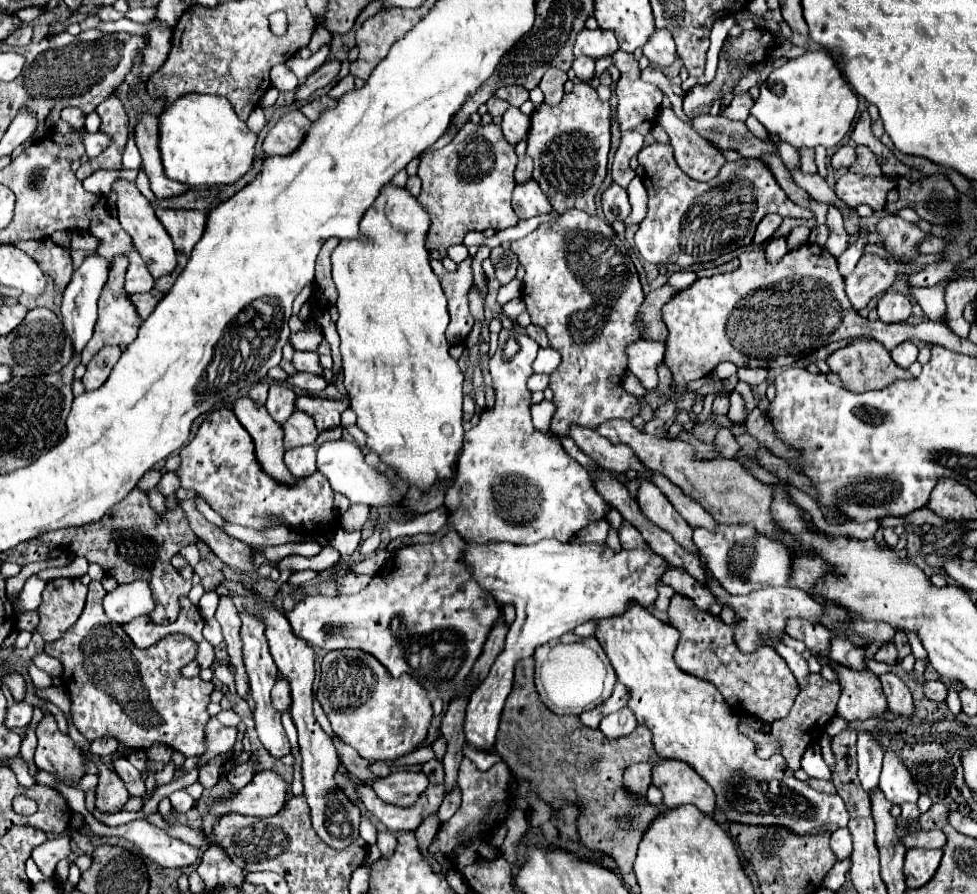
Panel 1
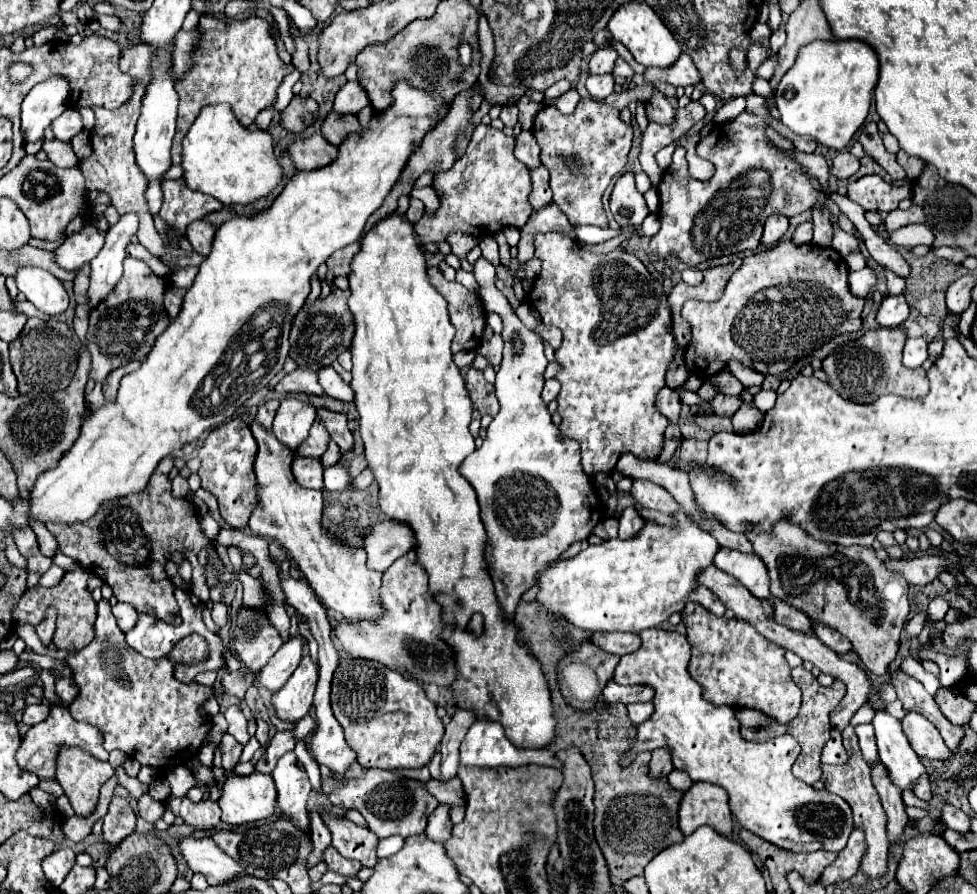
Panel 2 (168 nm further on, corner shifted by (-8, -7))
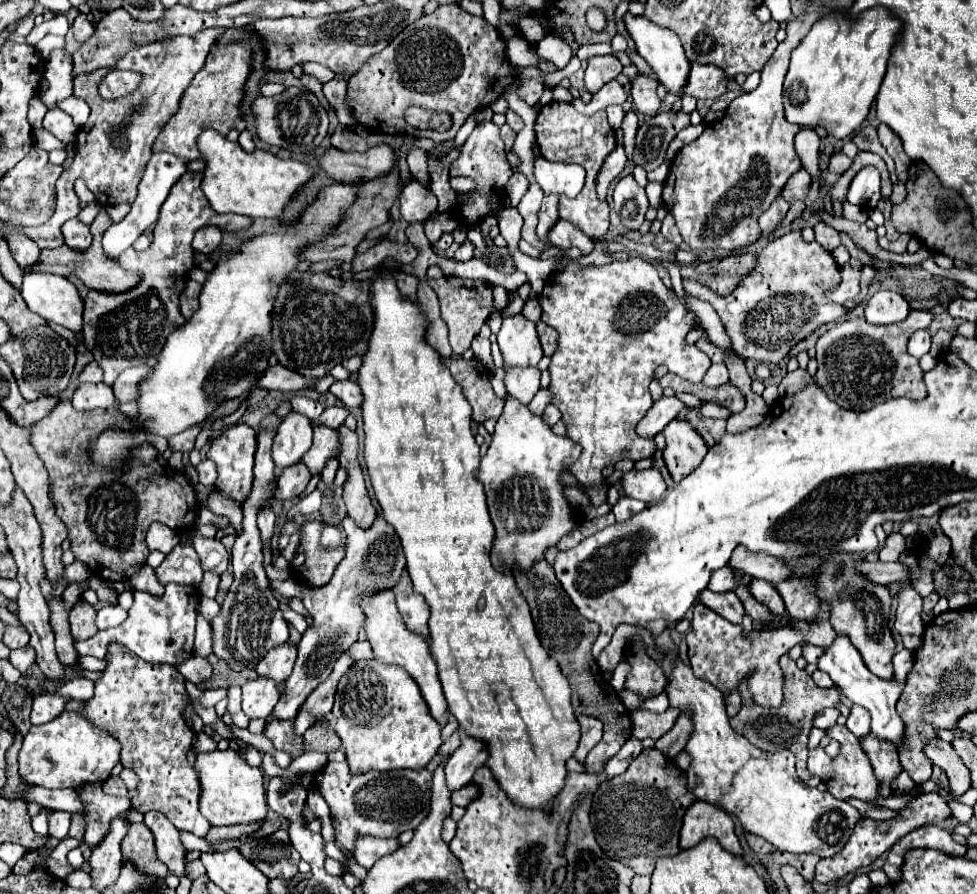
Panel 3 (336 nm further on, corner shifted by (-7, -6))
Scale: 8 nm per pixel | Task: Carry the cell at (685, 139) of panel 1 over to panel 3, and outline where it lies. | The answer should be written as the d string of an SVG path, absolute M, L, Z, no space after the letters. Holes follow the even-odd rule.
M637 75L637 79L633 81L631 87L631 97L633 97L633 107L643 113L653 117L659 111L661 99L657 97L657 81L653 77L645 77L645 75Z

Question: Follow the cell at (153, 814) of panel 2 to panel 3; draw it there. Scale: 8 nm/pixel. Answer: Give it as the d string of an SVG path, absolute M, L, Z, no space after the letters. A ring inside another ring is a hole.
M157 811L145 813L145 825L155 835L157 857L169 867L169 873L183 877L185 875L185 849L179 841L179 831L173 827L173 823L165 815Z

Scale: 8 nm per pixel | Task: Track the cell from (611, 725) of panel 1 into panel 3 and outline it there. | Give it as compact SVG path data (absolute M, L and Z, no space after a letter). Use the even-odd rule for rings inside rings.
M665 693L655 695L653 699L645 699L645 701L641 703L641 709L651 711L651 713L665 713L665 711L667 711L667 707L669 707L669 701L667 701Z

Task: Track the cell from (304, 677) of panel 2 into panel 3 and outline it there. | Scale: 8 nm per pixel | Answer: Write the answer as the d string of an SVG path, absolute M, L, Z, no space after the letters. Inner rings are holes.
M345 517L343 529L347 535L347 555L337 565L335 575L327 585L311 591L309 589L299 591L299 585L293 577L287 581L269 580L270 587L275 587L283 596L301 599L301 603L305 605L305 609L315 621L315 625L303 633L297 645L299 653L297 653L295 669L291 677L285 681L285 691L281 693L279 703L271 711L269 719L295 719L307 695L329 677L337 657L341 655L339 651L341 649L345 651L351 643L355 643L357 633L363 627L363 611L357 607L361 593L391 589L399 581L405 569L405 555L403 555L399 537L393 533L393 527L383 517L377 517L369 529L361 529L353 523L353 519Z

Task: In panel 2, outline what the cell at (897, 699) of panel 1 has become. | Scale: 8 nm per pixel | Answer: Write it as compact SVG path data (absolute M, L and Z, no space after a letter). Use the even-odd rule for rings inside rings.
M908 712L902 720L902 728L918 756L930 758L930 760L950 760L952 758L952 752L944 744L940 732L922 714Z

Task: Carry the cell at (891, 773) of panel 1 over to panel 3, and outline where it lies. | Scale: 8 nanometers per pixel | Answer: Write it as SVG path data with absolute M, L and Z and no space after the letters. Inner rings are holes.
M837 635L833 645L825 649L825 655L819 659L817 667L821 671L825 671L835 681L835 685L841 687L843 695L847 695L849 701L865 707L871 713L871 719L873 719L871 721L871 733L877 739L889 741L897 749L901 749L905 745L905 723L897 715L895 703L897 703L897 699L899 699L899 695L901 695L901 691L905 687L905 679L907 679L909 671L913 669L913 653L909 649L903 649L903 651L895 653L895 657L893 657L893 669L895 669L893 679L881 679L881 677L873 675L867 669L867 665L861 659L861 653L851 645L851 641L845 635Z

